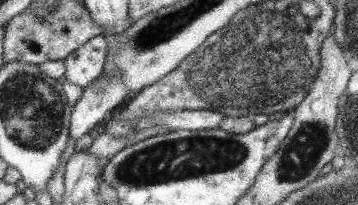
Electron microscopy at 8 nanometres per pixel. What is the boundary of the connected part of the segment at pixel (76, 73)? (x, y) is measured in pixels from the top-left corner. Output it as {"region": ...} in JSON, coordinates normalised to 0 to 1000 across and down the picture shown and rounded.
{"region":[[[291,176],[246,200],[221,249],[176,293],[184,317],[184,395],[240,434],[288,361],[299,312],[299,244],[307,215]]]}

